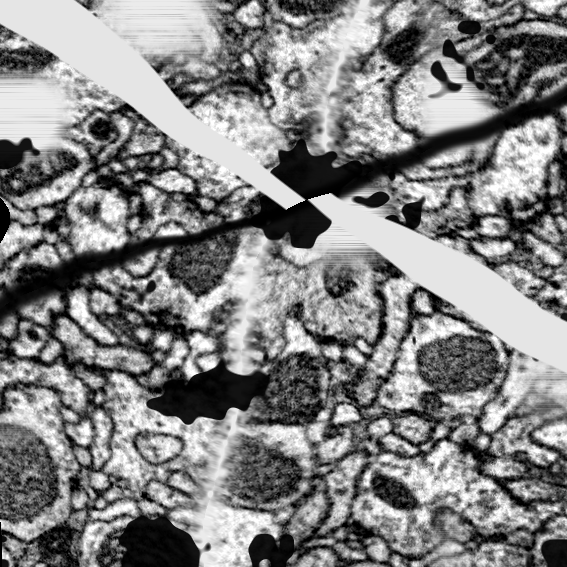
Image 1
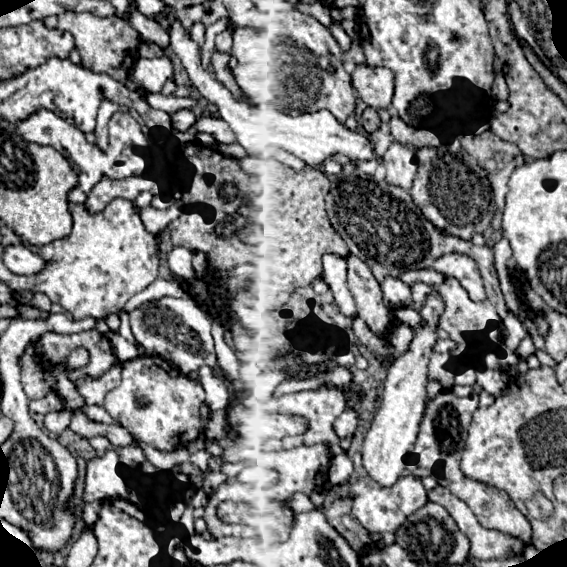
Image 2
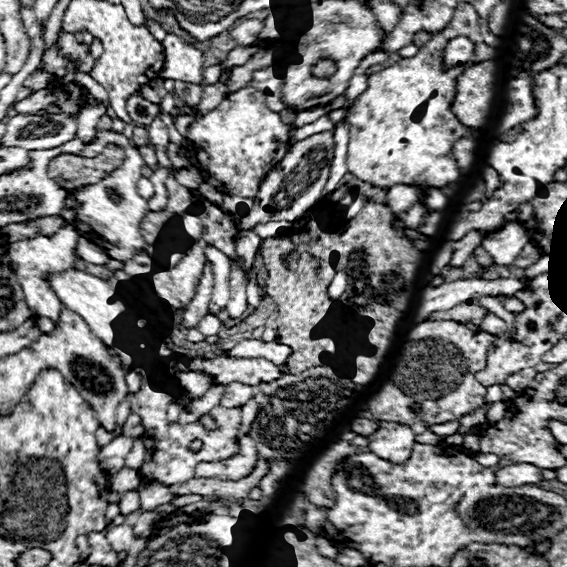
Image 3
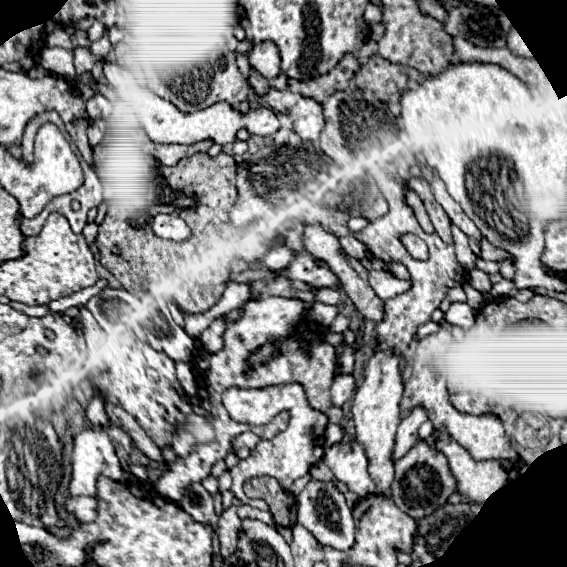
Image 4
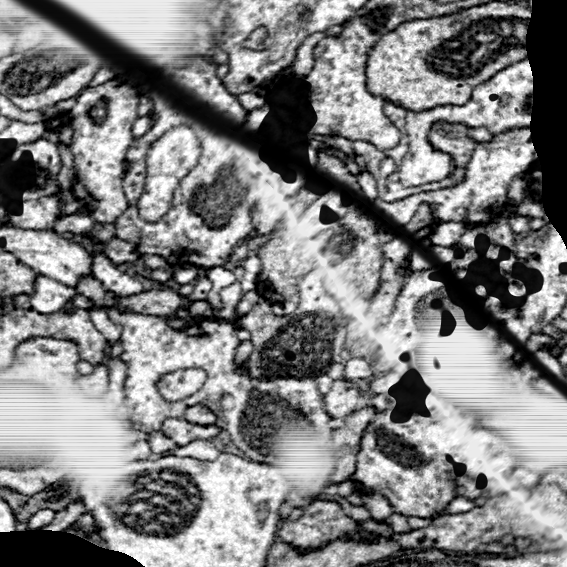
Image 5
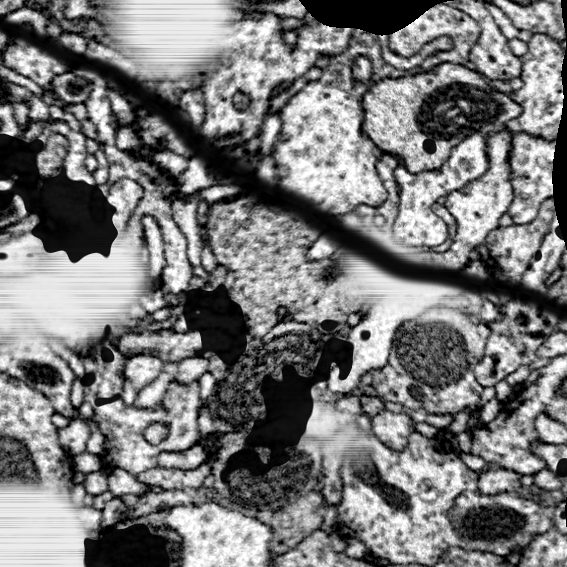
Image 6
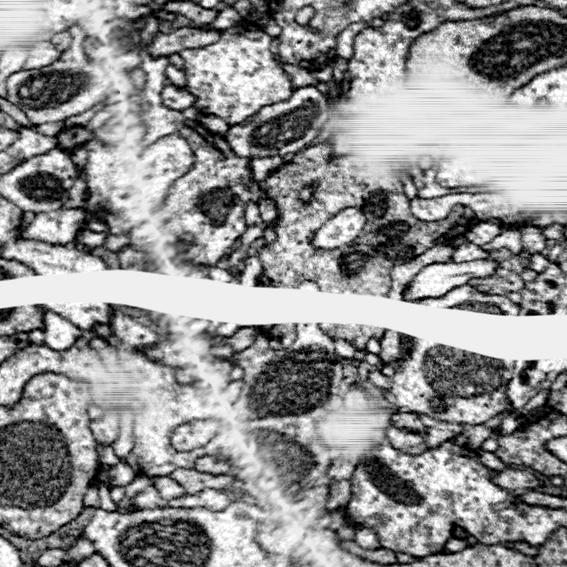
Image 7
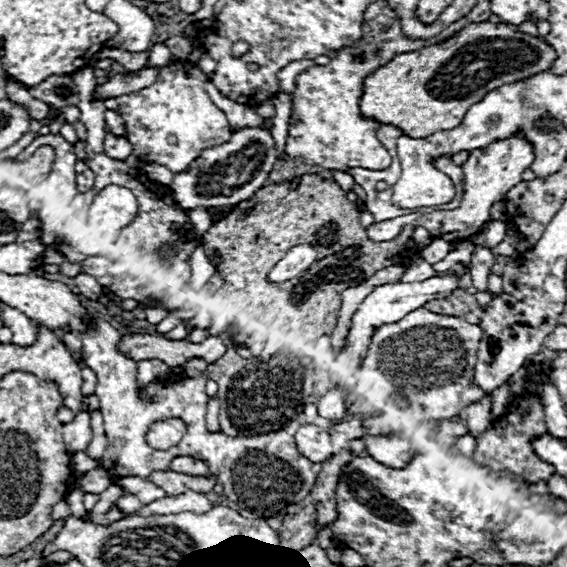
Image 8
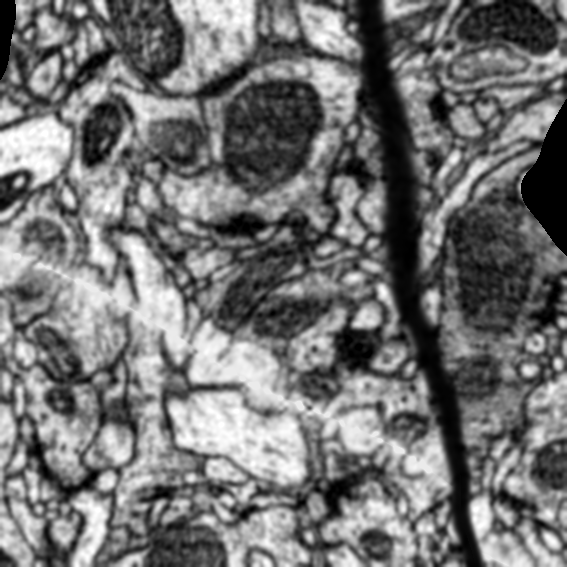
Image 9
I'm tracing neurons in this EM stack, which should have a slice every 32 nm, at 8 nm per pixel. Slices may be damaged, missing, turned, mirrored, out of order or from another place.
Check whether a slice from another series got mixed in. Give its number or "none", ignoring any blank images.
9

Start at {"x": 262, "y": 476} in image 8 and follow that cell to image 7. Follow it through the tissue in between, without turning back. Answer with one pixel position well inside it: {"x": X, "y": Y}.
{"x": 274, "y": 457}

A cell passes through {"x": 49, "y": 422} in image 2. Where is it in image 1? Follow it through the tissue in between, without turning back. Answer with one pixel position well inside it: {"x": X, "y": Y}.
{"x": 251, "y": 15}

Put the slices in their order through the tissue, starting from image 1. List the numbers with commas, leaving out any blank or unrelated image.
1, 5, 7, 8, 4, 6, 3, 2

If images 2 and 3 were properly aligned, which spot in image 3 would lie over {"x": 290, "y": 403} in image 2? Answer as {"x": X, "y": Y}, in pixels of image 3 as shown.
{"x": 192, "y": 261}

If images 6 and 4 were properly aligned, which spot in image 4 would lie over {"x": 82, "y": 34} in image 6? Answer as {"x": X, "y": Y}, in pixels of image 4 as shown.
{"x": 77, "y": 503}

